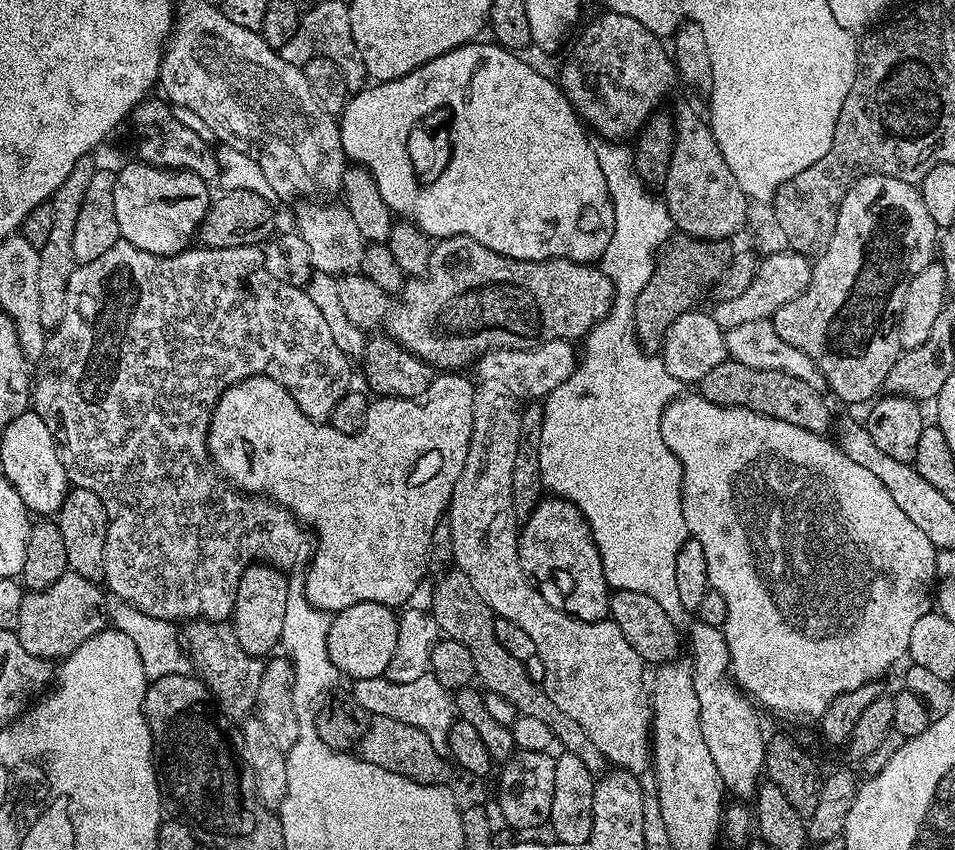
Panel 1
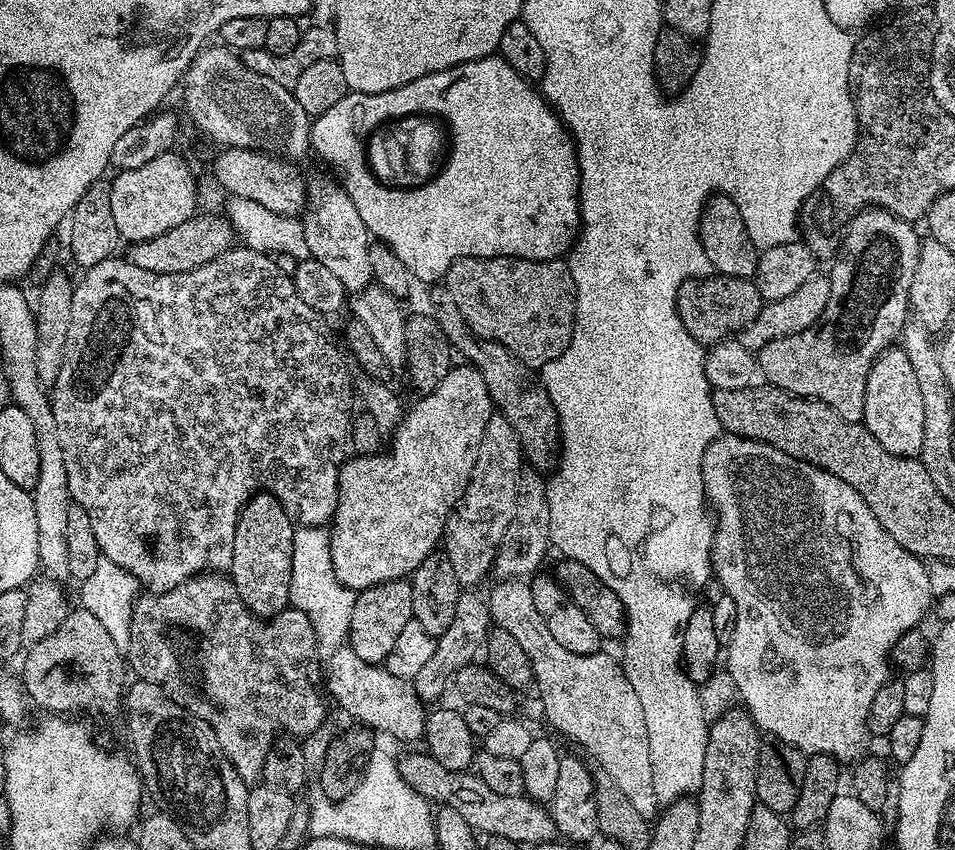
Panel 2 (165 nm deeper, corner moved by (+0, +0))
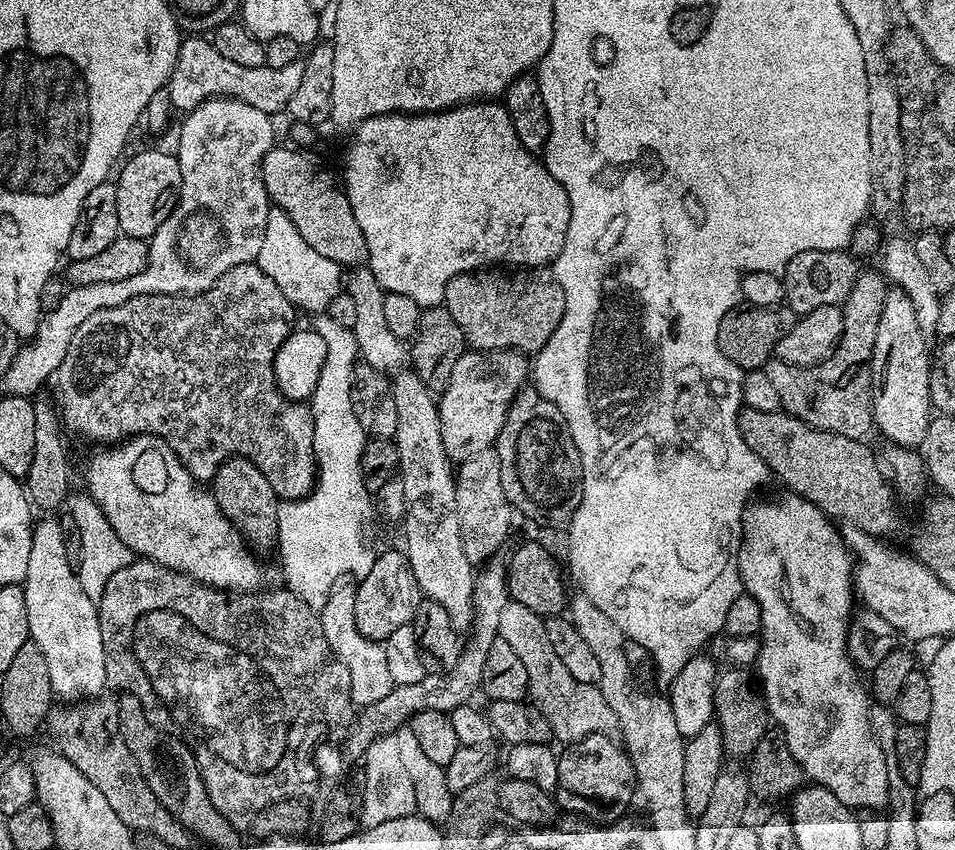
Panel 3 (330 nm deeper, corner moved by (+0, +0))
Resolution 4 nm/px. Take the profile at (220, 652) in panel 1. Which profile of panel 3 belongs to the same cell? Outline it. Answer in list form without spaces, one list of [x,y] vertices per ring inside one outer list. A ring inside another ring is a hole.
[[[143,558],[133,559],[131,564],[128,564],[111,575],[110,580],[106,584],[100,600],[98,601],[98,607],[96,613],[98,614],[98,622],[102,626],[102,650],[104,651],[104,657],[106,658],[106,674],[108,675],[107,683],[112,684],[116,688],[121,688],[121,693],[138,698],[138,702],[142,702],[144,707],[144,713],[149,718],[156,718],[156,715],[160,711],[168,712],[168,716],[181,728],[182,731],[192,731],[198,739],[204,740],[204,744],[221,760],[224,764],[229,764],[232,768],[223,768],[220,764],[208,764],[203,765],[202,771],[204,773],[204,785],[208,788],[210,794],[210,802],[214,806],[214,810],[218,810],[218,814],[222,814],[222,818],[226,818],[229,822],[236,827],[237,830],[244,830],[251,825],[252,819],[255,818],[262,810],[266,810],[266,806],[270,806],[274,802],[279,800],[295,800],[297,798],[308,798],[308,795],[313,791],[314,793],[318,788],[318,773],[316,770],[316,762],[314,759],[314,753],[318,745],[325,738],[336,738],[341,734],[347,733],[351,729],[357,715],[357,705],[352,703],[352,691],[350,690],[350,670],[346,670],[346,666],[339,658],[336,657],[330,650],[330,642],[326,642],[326,634],[322,634],[322,622],[320,621],[317,609],[306,606],[306,602],[302,602],[302,598],[298,598],[293,592],[288,591],[287,587],[280,586],[277,592],[268,592],[269,590],[261,590],[259,592],[229,592],[222,588],[213,588],[210,584],[200,584],[197,580],[193,580],[191,576],[183,576],[181,572],[174,571],[173,568],[167,568],[162,566],[158,562],[153,560],[145,560]]]

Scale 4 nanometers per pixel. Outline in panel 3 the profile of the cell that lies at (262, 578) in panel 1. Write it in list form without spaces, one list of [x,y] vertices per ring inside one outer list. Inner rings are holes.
[[[229,456],[217,470],[216,476],[210,482],[210,488],[222,514],[244,537],[249,548],[263,554],[277,547],[280,504],[266,474],[262,474],[262,470],[254,466],[254,462],[250,462],[245,456]]]

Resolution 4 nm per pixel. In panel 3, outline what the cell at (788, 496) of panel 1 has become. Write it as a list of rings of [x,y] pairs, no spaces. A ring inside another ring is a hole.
[[[783,494],[777,500],[760,500],[749,503],[744,510],[744,531],[740,538],[740,553],[736,556],[736,571],[740,573],[740,582],[743,591],[758,602],[762,610],[762,624],[760,626],[760,653],[756,655],[754,665],[755,675],[758,677],[758,688],[764,698],[764,705],[768,707],[769,717],[774,721],[782,733],[784,741],[790,746],[790,754],[802,766],[805,777],[813,785],[830,790],[838,802],[842,802],[850,810],[884,810],[888,806],[888,771],[886,758],[882,754],[880,744],[872,735],[872,717],[870,715],[870,700],[866,695],[866,688],[860,685],[861,673],[848,657],[848,621],[854,615],[852,600],[854,602],[853,587],[853,555],[849,552],[841,529],[818,506],[814,506],[806,498],[795,494]]]

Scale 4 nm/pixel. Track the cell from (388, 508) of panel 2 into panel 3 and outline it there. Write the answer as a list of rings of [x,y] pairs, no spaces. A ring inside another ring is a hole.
[[[511,348],[497,352],[466,350],[458,358],[454,374],[450,374],[450,386],[438,396],[442,446],[449,460],[463,462],[495,445],[506,414],[529,376],[529,357]]]

